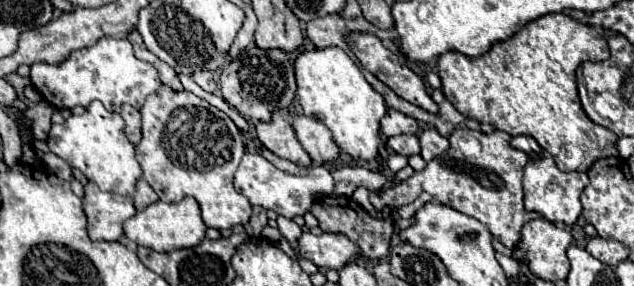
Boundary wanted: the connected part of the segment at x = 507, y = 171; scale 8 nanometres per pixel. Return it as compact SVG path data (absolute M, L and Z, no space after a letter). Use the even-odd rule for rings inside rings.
M458 127L450 135L450 151L442 157L428 161L422 173L414 173L420 191L430 193L438 203L448 205L468 217L478 219L488 231L500 239L506 247L516 247L520 239L520 229L528 219L536 219L538 213L530 213L522 201L522 173L526 167L526 153L510 147L510 135L504 131L494 131L490 135ZM464 135L474 135L482 143L480 157L466 157L458 141Z

